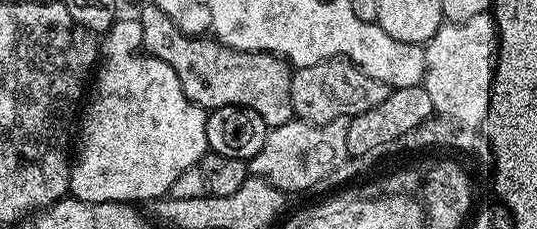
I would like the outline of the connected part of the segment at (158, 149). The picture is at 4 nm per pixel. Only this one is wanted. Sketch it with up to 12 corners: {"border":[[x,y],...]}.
{"border":[[136,18],[100,40],[72,198],[168,196],[206,108]]}

